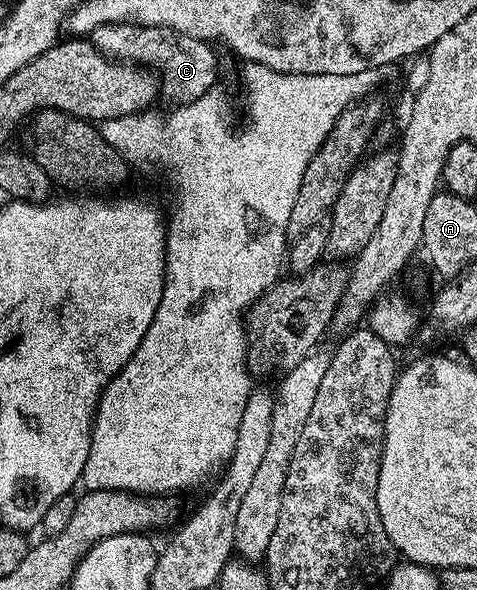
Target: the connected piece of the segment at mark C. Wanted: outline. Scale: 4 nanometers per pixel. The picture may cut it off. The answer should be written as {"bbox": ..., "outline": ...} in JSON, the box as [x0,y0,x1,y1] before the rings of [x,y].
{"bbox":[90,23,216,104],"outline":[[[108,23],[96,27],[90,41],[101,54],[122,62],[131,62],[147,68],[158,75],[158,90],[171,104],[183,104],[198,100],[208,93],[216,83],[216,54],[209,43],[194,36],[164,27],[138,27],[128,23]]]}

